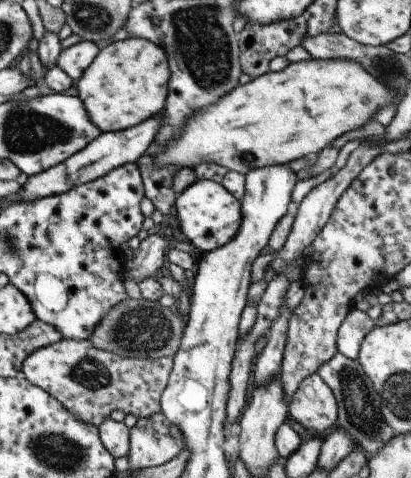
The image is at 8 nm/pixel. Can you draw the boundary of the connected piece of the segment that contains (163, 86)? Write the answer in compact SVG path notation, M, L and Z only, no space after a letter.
M130 37L100 48L75 83L90 121L101 132L115 132L134 127L163 110L169 77L163 49L147 39Z

